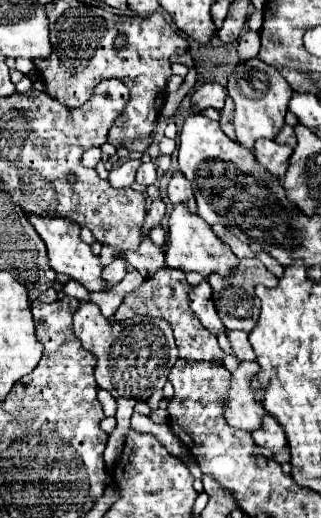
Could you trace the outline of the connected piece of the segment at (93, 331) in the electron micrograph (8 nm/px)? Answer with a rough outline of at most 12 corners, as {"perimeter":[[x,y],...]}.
{"perimeter":[[90,300],[74,332],[96,384],[118,402],[104,462],[122,452],[134,410],[178,360],[164,318],[114,322]]}

